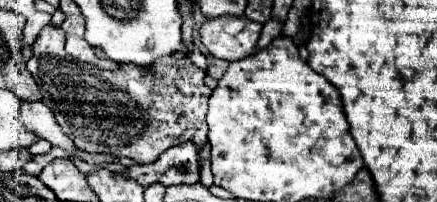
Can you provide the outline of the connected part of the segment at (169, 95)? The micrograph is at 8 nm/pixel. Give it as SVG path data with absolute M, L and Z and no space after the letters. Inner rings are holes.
M46 26L32 46L32 58L28 60L28 70L42 90L42 102L54 112L56 122L62 126L64 134L74 140L74 144L86 152L110 152L122 158L134 158L140 164L154 162L166 148L194 140L198 148L208 140L208 98L212 90L204 84L206 72L194 66L188 58L176 60L174 56L158 60L150 68L140 68L134 64L124 64L118 72L104 72L92 64L74 60L64 52L64 36L60 28ZM126 84L150 84L150 102L142 102L142 92L132 92Z

